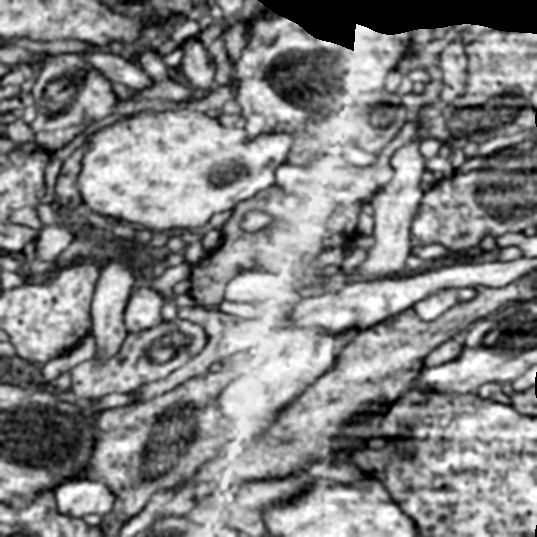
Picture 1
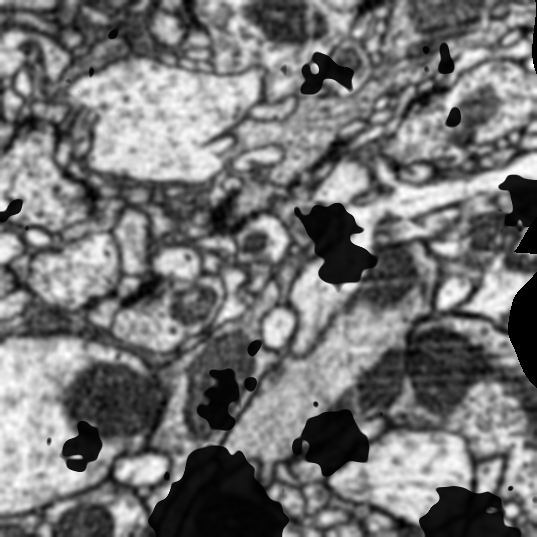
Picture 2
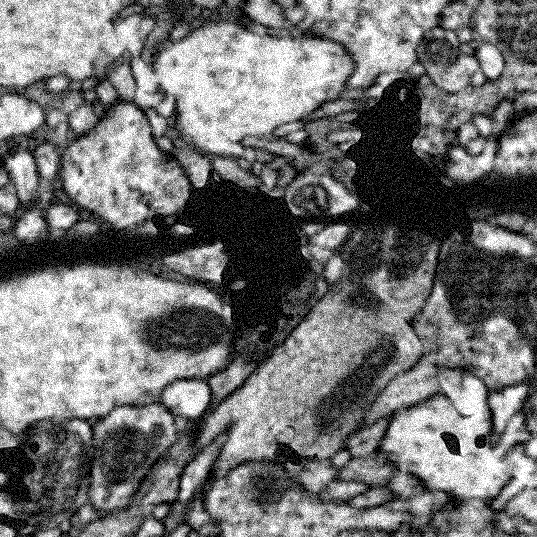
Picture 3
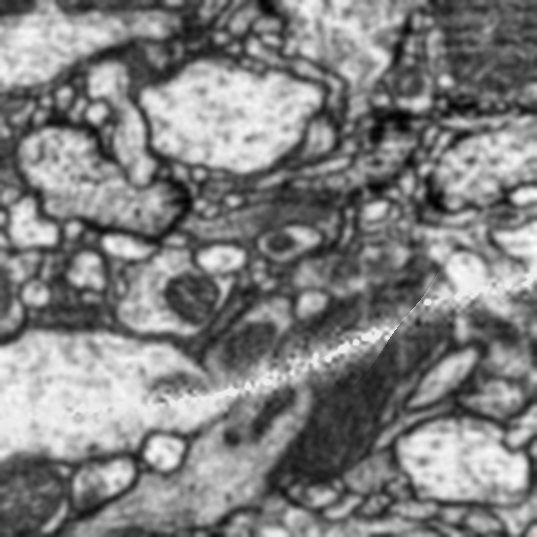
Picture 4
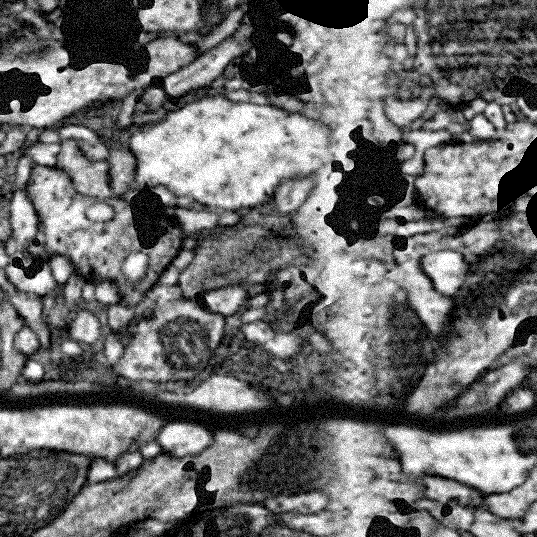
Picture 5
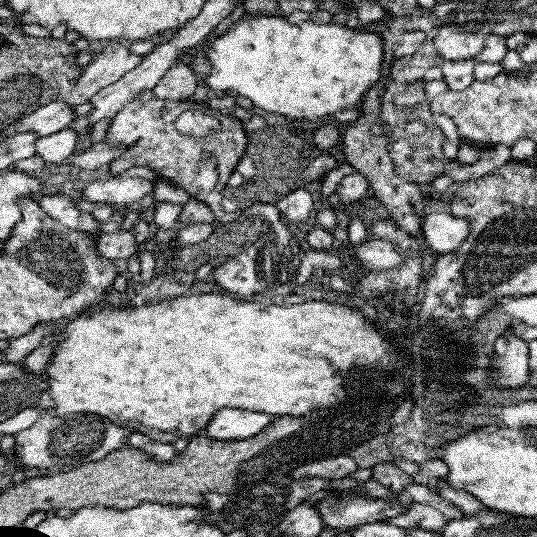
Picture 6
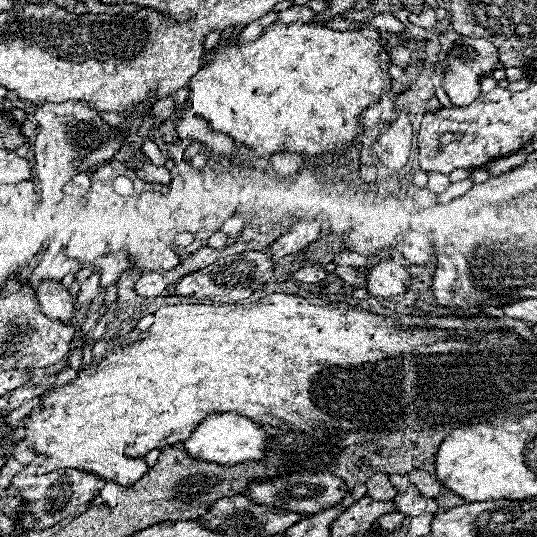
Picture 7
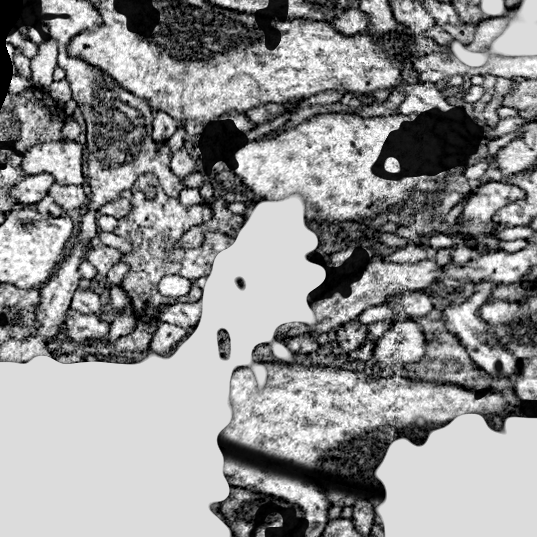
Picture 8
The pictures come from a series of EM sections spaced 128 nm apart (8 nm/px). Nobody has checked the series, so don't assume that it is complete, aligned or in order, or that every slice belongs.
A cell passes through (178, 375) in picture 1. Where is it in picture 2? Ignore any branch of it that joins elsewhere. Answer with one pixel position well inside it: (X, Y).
(257, 276)

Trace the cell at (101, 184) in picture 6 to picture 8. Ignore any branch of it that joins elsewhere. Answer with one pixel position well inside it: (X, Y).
(103, 258)

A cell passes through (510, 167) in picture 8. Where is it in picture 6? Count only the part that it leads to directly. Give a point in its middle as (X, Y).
(453, 45)

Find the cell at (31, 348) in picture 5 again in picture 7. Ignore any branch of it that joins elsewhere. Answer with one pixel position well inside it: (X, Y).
(89, 292)

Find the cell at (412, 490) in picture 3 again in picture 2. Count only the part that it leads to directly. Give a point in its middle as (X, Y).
(378, 520)

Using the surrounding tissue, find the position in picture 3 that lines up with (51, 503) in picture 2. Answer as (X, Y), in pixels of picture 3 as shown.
(90, 415)

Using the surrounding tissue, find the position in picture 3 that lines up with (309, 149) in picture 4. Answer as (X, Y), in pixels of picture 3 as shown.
(343, 119)

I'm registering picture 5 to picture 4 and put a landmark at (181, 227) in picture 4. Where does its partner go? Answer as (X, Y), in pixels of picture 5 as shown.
(169, 263)

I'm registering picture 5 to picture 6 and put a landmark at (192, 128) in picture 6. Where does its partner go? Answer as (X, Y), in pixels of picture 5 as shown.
(121, 231)

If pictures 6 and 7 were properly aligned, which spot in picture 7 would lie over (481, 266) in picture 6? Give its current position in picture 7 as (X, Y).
(486, 283)

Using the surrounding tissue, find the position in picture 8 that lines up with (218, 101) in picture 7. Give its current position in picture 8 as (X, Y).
(255, 154)

